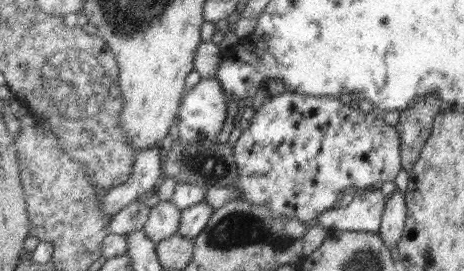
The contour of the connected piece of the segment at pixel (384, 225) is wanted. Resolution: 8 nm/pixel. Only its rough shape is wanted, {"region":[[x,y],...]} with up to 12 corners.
{"region":[[404,193],[386,199],[377,234],[397,245],[407,217]]}

